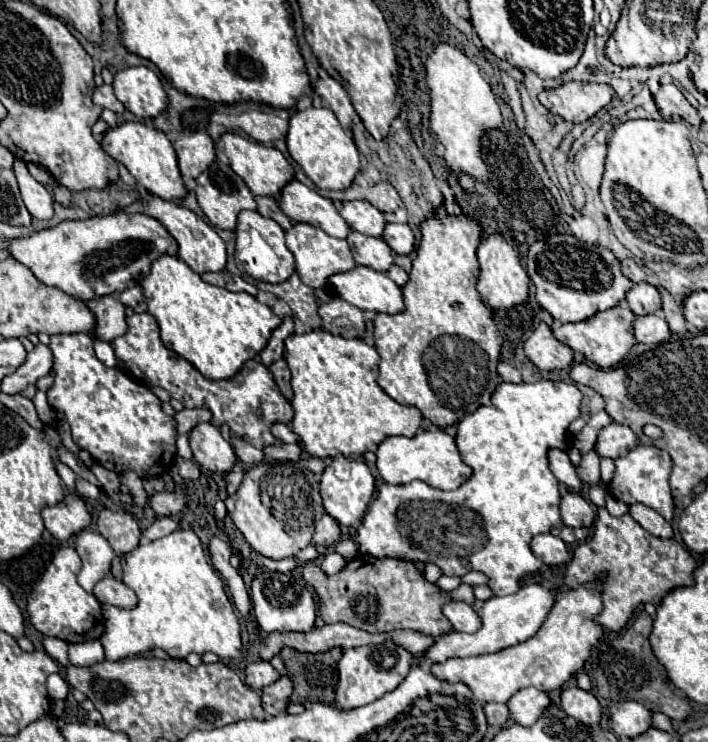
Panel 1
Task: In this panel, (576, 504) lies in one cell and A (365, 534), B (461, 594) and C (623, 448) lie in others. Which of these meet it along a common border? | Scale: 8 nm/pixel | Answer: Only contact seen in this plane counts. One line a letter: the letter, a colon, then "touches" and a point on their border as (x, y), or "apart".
A: touches (559, 510)
B: apart
C: apart

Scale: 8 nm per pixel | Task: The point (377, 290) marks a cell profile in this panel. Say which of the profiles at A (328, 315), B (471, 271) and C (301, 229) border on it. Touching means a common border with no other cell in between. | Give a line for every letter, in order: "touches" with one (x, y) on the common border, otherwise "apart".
A: touches (350, 303)
B: touches (399, 311)
C: touches (338, 272)

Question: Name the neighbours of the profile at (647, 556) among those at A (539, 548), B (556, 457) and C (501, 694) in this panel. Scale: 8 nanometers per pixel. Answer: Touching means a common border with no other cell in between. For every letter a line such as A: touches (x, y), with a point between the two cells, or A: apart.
A: touches (569, 559)
B: apart
C: touches (602, 609)

